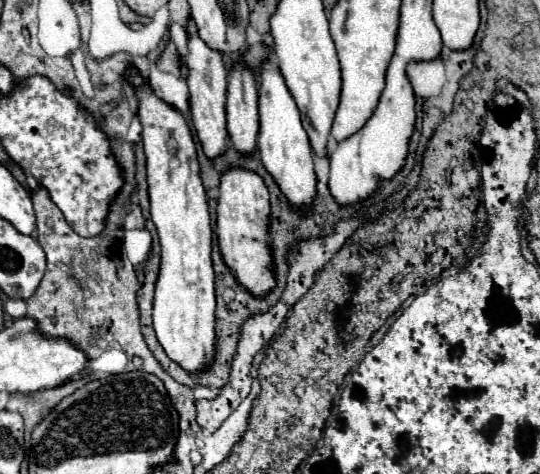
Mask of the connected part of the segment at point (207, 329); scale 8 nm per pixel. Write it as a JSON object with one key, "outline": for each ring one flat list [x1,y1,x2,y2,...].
{"outline":[[126,67,126,83,132,87,134,97,138,101,136,115,142,123,142,141,144,141,144,155,146,155,146,173,148,173,148,191,150,191,150,213,152,221,160,235,160,247,162,247,162,263,160,263,160,275,156,281,156,295,154,295,154,329,158,335,158,341,162,343,164,351,170,359,180,363,186,371,200,371,214,359,214,309,216,309,216,297,214,297,214,269,212,269,212,229,210,229,210,215,208,215,208,199,206,191,202,187,200,179,200,163,196,159,196,145,190,133,190,127,184,119,184,115,172,107,170,103,162,101,150,83,132,67]]}

